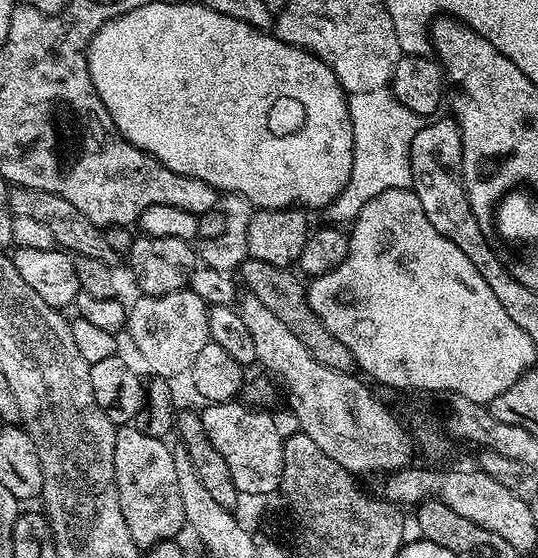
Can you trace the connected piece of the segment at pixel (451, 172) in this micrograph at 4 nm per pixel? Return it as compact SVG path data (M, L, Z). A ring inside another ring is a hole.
M453 118L426 121L420 129L411 145L411 169L412 169L412 189L416 197L420 197L420 205L424 205L424 213L428 213L428 221L436 225L436 231L448 237L461 251L472 265L488 281L488 289L496 293L496 301L504 305L506 312L510 311L510 303L516 303L516 287L520 289L522 283L518 280L513 270L498 260L496 252L490 248L487 232L480 229L472 209L468 205L466 196L466 186L460 181L455 181L461 176L462 169L462 134L457 122Z

